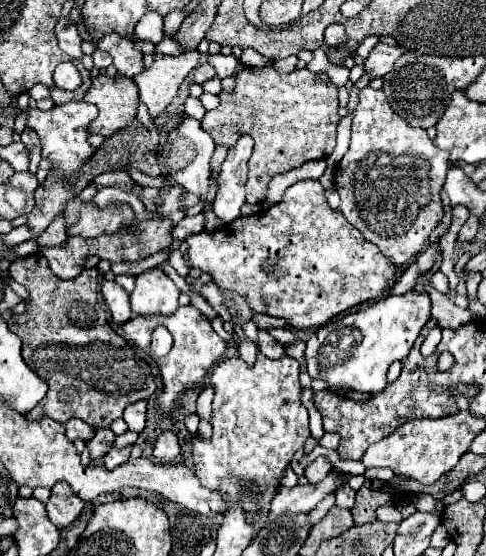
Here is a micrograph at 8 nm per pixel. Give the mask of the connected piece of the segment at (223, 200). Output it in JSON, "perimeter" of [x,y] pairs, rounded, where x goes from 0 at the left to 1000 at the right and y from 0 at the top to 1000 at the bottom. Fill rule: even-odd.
{"perimeter":[[[496,243],[488,257],[471,264],[467,282],[455,293],[451,340],[438,362],[438,379],[463,401],[496,390],[492,376],[504,365],[508,290],[516,282],[516,272],[521,272],[521,250],[512,243]]]}

